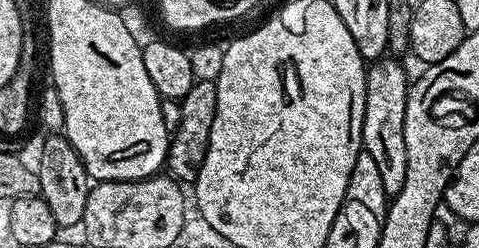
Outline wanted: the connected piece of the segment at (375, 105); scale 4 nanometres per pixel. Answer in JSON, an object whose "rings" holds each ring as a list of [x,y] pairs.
{"rings":[[[380,58],[367,68],[365,86],[365,114],[363,115],[363,151],[369,153],[377,171],[381,173],[381,186],[393,198],[405,186],[407,155],[405,154],[405,106],[409,76],[395,58]]]}

